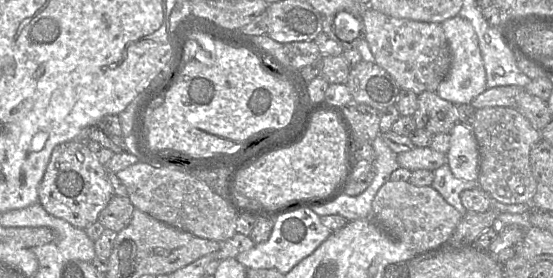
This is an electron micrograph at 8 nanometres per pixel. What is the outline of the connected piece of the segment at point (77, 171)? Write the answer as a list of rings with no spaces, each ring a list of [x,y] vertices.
[[[76,140],[57,145],[51,154],[39,185],[39,203],[52,216],[85,230],[98,221],[100,212],[114,196],[108,170],[89,149],[87,143]]]

